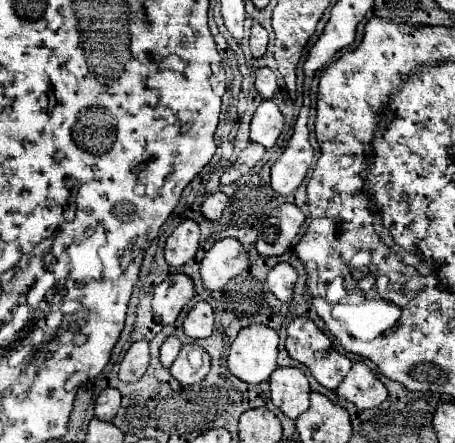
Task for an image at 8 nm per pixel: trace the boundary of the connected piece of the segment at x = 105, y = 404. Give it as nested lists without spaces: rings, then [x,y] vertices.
[[[106,388],[96,400],[96,416],[100,420],[112,420],[120,408],[120,392],[116,388]]]

